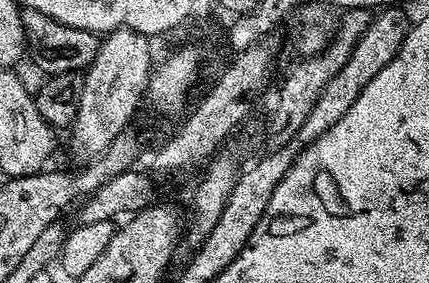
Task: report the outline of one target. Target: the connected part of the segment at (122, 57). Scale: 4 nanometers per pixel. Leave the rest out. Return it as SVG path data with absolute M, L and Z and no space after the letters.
M115 29L104 36L99 51L91 66L84 72L81 106L78 107L77 119L74 121L69 136L73 141L73 157L79 165L87 165L103 154L132 122L139 103L143 101L147 83L153 69L151 65L150 38L146 34L133 32L131 29Z

